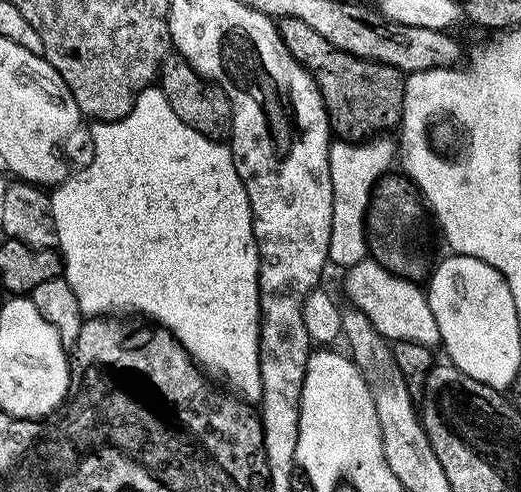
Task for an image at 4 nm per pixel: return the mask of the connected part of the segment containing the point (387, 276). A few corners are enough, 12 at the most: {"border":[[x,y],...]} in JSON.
{"border":[[370,257],[347,268],[347,302],[385,339],[440,343],[427,294]]}

